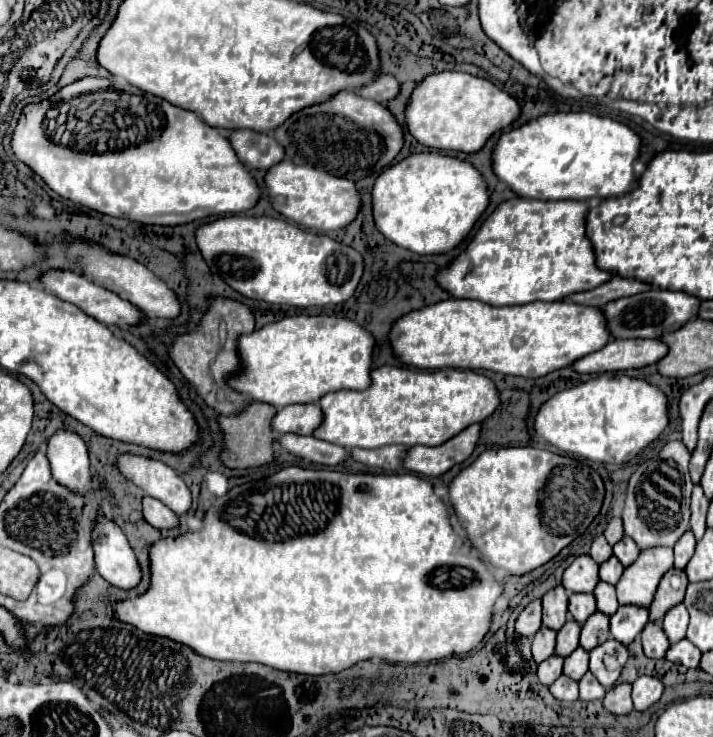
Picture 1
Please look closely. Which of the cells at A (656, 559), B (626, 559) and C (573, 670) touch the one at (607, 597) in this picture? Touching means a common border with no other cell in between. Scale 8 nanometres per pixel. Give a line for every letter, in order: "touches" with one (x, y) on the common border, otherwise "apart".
A: touches (616, 596)
B: apart
C: apart

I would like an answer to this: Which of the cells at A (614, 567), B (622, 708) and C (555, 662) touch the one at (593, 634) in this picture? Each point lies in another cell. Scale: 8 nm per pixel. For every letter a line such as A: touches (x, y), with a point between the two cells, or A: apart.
A: apart
B: apart
C: apart

